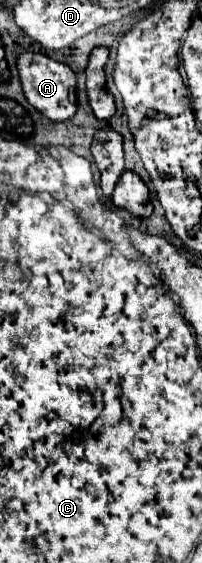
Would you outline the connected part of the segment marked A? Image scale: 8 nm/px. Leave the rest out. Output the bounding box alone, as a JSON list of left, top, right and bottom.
[17,52,77,122]

